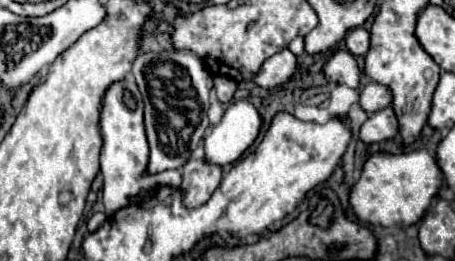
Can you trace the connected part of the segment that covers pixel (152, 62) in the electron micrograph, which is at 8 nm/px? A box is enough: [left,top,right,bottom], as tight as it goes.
[131,51,213,175]

